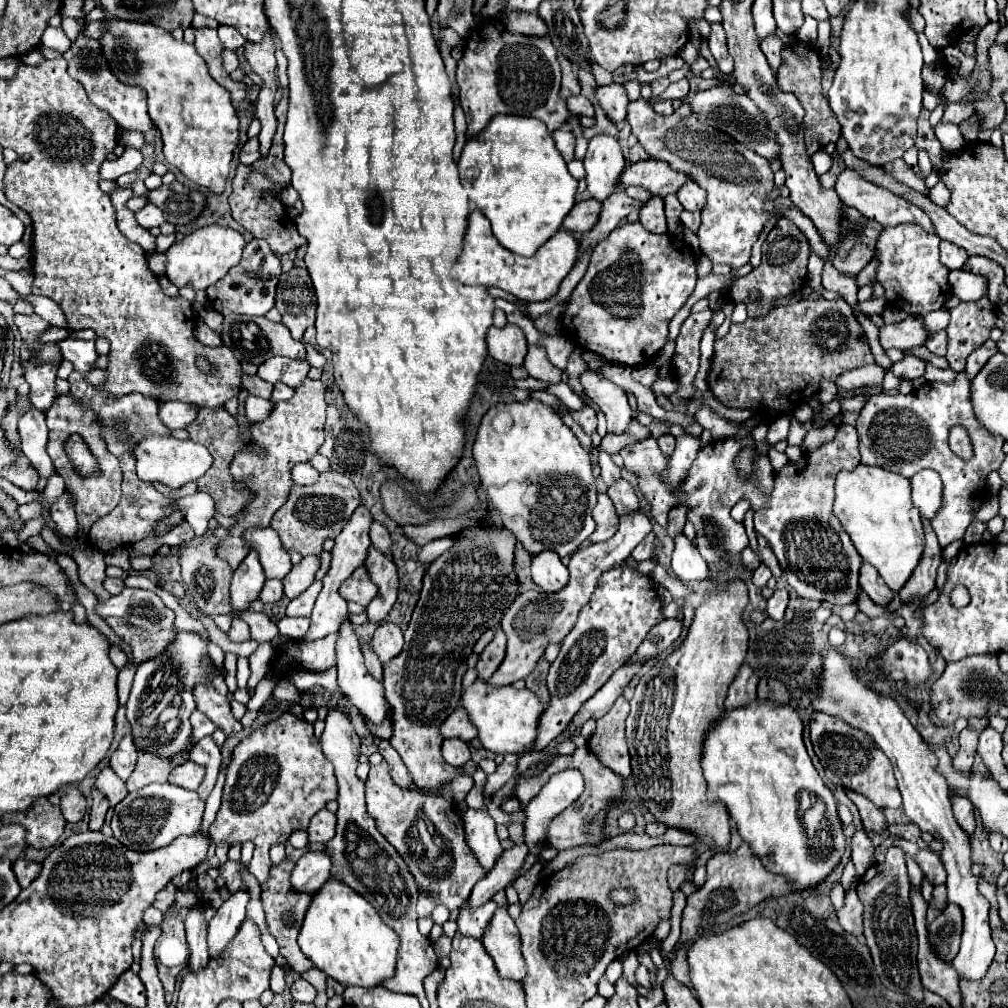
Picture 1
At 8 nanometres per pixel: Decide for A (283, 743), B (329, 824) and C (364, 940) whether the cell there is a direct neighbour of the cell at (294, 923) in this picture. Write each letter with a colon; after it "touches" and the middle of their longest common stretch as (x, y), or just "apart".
A: touches (269, 874)
B: apart
C: touches (299, 933)

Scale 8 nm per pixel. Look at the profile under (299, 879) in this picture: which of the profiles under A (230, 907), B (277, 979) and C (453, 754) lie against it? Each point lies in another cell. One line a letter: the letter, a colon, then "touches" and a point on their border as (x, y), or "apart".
A: apart
B: apart
C: apart

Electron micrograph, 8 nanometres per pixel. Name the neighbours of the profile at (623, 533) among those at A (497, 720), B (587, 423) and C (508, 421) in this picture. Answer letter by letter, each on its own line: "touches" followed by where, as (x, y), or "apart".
A: touches (498, 685)
B: apart
C: touches (560, 588)

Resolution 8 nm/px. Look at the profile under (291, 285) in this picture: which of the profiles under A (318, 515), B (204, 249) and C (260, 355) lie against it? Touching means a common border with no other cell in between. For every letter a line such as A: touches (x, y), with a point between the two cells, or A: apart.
A: apart
B: apart
C: touches (289, 331)

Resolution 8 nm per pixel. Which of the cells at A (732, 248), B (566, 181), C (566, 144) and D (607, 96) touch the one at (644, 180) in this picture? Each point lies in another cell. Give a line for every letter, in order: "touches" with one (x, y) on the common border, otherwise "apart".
A: touches (671, 166)
B: apart
C: apart
D: apart

